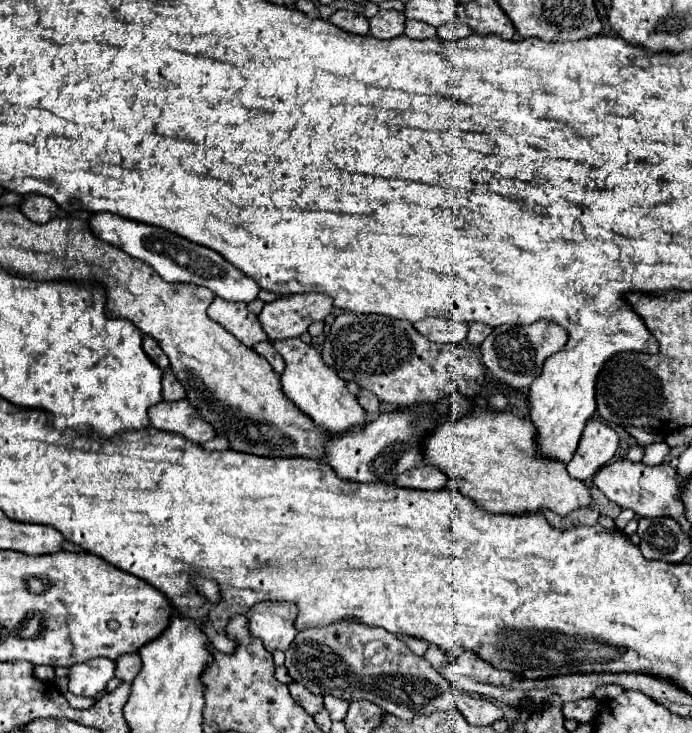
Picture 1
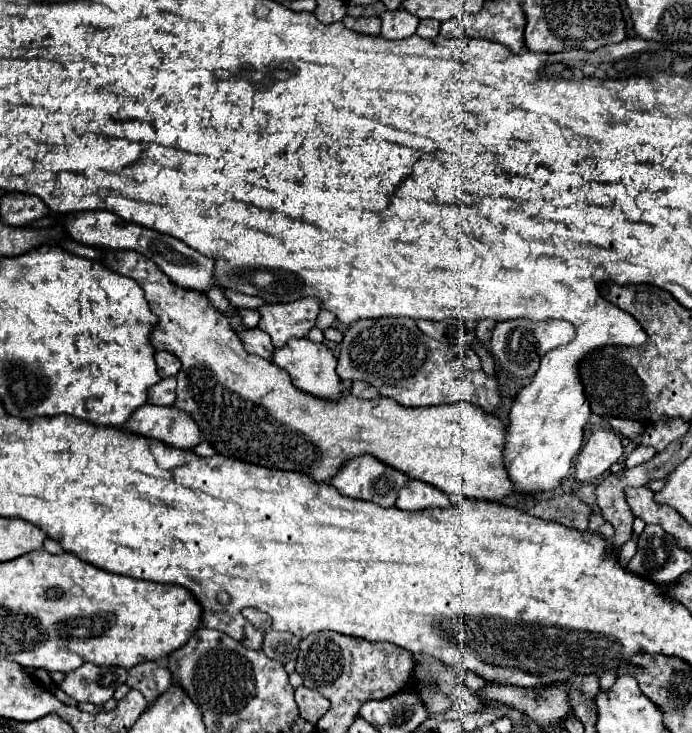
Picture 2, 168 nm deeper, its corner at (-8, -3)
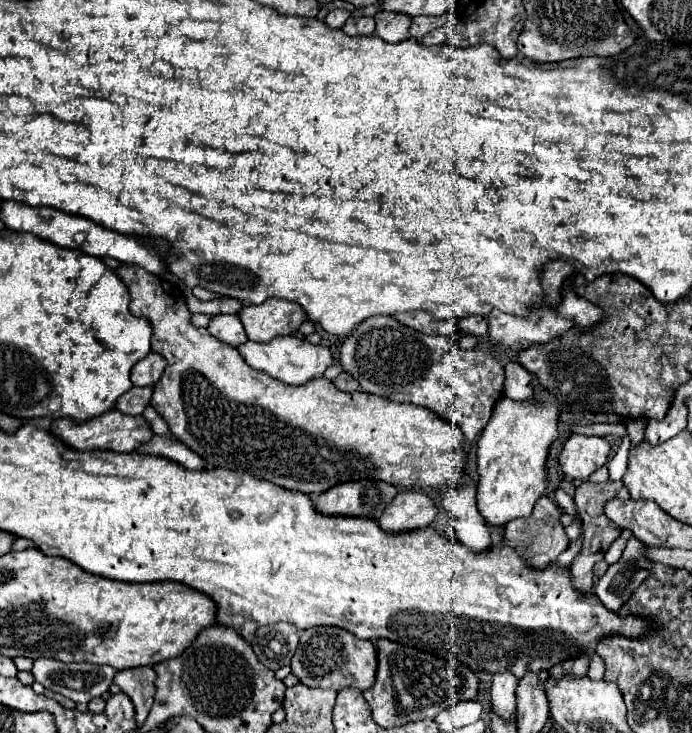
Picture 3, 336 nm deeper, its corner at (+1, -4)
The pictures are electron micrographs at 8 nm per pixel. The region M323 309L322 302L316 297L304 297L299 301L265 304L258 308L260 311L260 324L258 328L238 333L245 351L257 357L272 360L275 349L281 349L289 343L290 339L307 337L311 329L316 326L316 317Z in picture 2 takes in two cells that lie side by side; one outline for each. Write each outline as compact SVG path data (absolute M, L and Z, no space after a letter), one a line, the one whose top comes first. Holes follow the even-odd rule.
M304 297L304 299L290 303L265 304L258 308L261 316L258 329L268 333L275 349L281 349L289 343L290 339L307 337L311 329L316 326L316 317L321 309L323 309L322 302L316 297Z
M258 328L249 329L238 333L245 351L257 357L272 360L275 348L272 346L268 333Z

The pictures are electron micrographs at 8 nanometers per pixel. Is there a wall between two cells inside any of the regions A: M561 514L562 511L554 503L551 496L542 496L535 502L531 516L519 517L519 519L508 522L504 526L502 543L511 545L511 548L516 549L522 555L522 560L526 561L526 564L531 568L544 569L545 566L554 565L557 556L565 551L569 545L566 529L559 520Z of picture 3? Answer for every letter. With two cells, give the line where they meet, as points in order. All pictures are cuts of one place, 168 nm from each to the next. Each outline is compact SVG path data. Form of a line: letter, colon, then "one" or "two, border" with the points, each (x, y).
A: one

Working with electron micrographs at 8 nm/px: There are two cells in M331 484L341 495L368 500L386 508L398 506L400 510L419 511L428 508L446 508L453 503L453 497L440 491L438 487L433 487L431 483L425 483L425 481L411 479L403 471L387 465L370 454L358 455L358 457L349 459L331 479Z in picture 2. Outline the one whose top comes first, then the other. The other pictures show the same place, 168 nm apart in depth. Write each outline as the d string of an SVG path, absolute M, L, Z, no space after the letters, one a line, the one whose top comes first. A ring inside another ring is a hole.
M364 454L353 457L353 459L349 459L347 463L344 463L336 476L331 479L331 484L336 487L341 495L347 495L348 498L368 500L371 503L377 503L388 508L395 506L399 491L406 485L408 480L408 475L403 471L387 465L374 455Z
M418 479L407 481L399 491L395 506L400 510L419 511L428 508L446 508L453 503L453 497Z

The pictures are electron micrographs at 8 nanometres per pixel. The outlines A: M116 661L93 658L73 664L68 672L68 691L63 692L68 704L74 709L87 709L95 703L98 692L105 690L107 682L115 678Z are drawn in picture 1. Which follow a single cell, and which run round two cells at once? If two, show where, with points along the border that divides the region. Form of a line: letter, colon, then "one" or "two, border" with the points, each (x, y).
A: two, border (68, 691), (75, 695), (92, 697), (94, 699)

